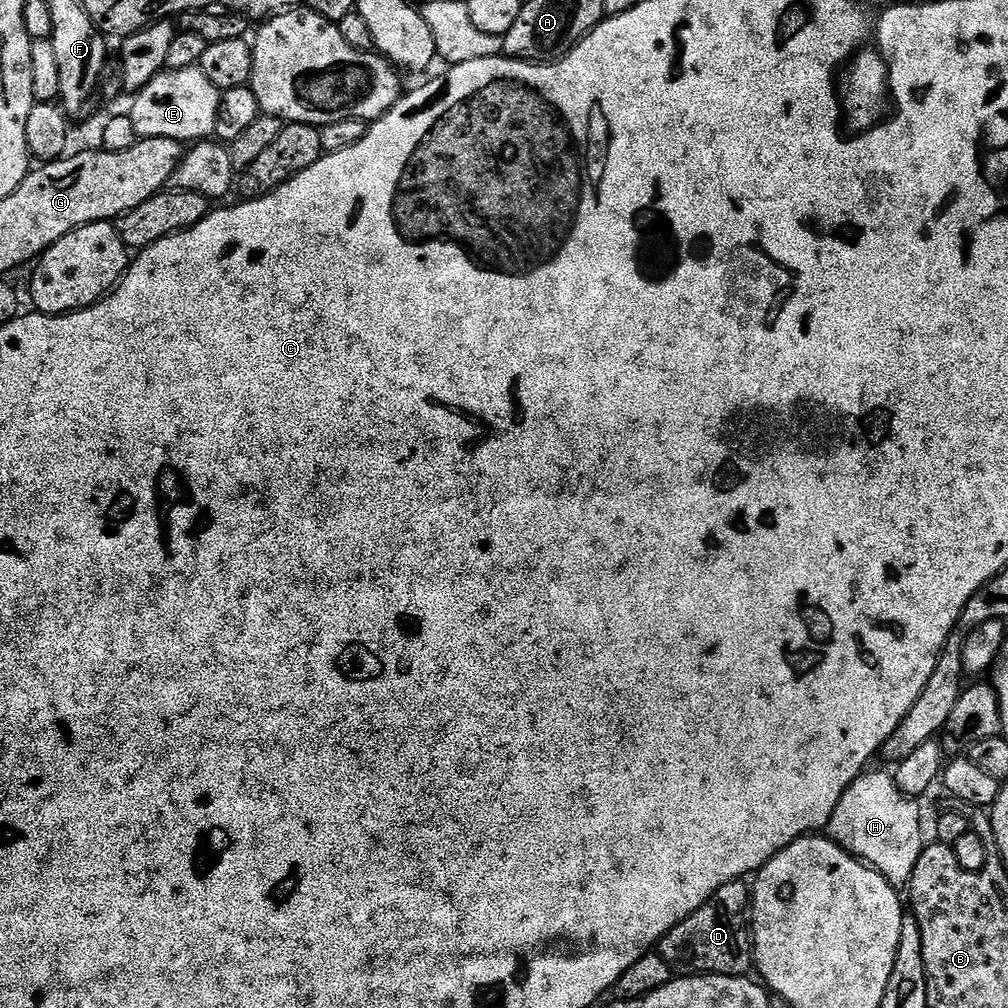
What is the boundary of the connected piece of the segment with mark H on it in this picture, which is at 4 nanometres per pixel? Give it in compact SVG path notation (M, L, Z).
M872 771L861 773L847 788L824 832L830 840L882 873L893 888L902 890L907 887L914 866L926 847L919 803L897 788L891 773Z

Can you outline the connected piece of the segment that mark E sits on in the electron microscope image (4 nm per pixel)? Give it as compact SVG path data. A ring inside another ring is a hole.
M199 66L162 71L141 92L135 93L136 109L131 109L130 115L137 137L174 138L181 142L209 139L216 130L221 95Z

